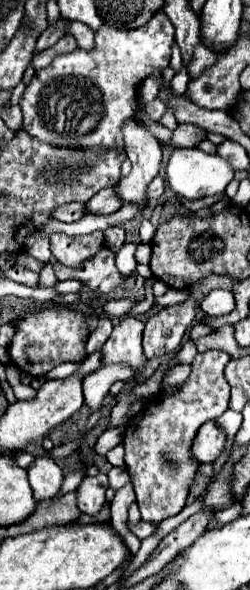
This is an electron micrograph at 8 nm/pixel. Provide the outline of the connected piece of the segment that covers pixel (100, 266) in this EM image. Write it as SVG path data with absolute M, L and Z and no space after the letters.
M102 247L100 253L86 261L80 269L68 269L60 263L52 263L52 267L58 281L62 281L62 277L74 277L94 289L96 295L116 293L118 285L124 281L124 275L114 265L114 253L106 247Z

